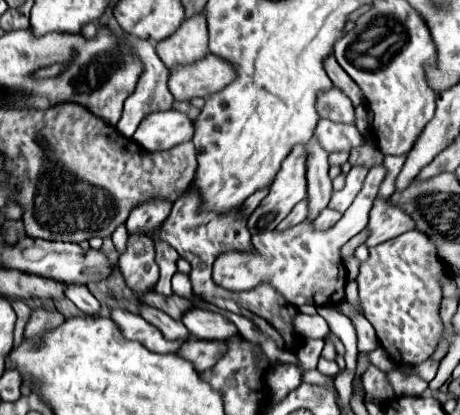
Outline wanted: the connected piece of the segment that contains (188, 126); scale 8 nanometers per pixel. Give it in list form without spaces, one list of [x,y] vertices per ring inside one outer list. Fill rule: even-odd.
[[[158,111],[146,117],[134,133],[134,141],[148,151],[166,151],[194,135],[192,119],[180,111]]]

